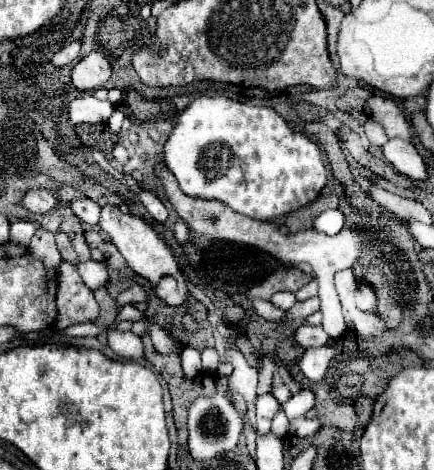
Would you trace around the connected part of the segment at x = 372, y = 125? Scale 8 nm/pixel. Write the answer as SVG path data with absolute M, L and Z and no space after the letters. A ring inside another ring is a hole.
M370 118L370 120L364 124L364 128L366 128L366 136L368 136L368 140L370 140L374 146L384 146L384 144L388 142L388 136L386 136L384 128L382 128L376 120Z

